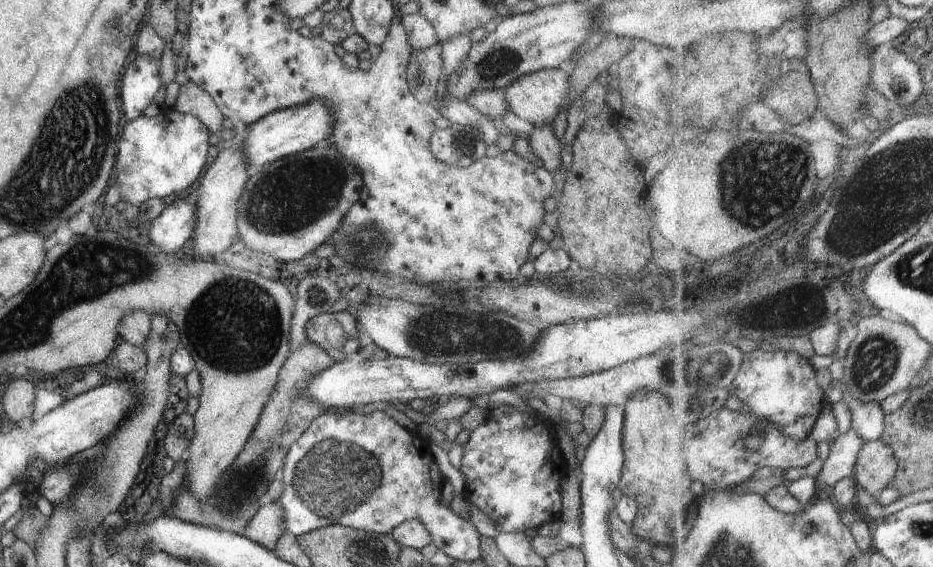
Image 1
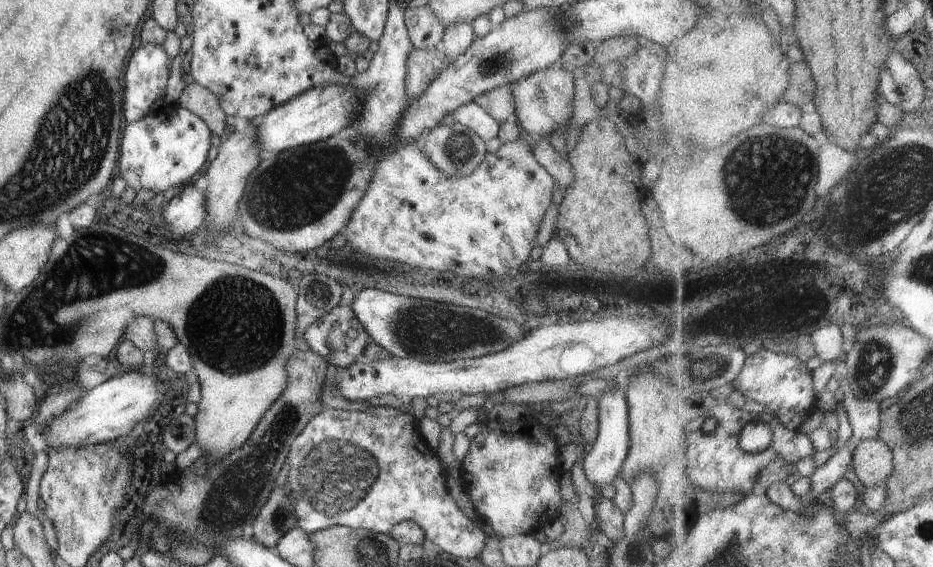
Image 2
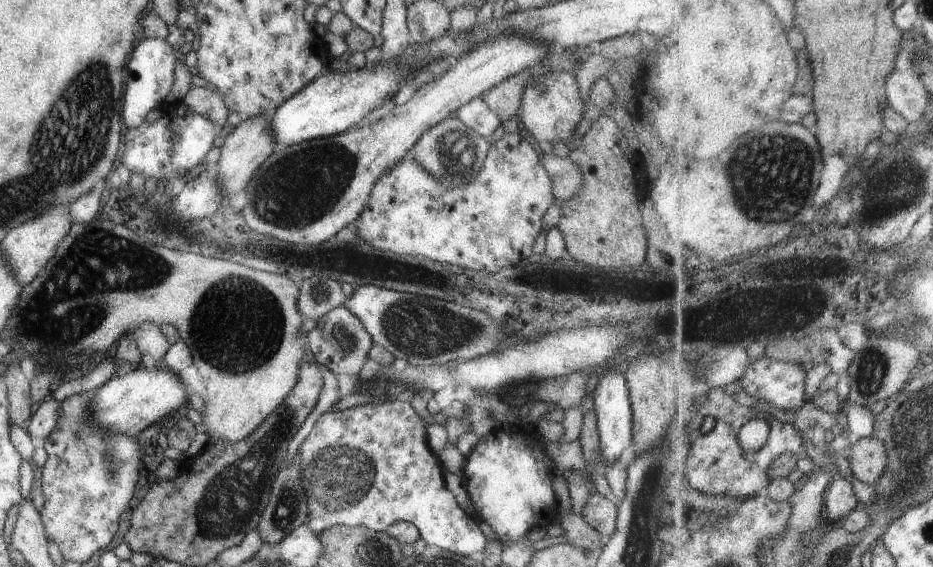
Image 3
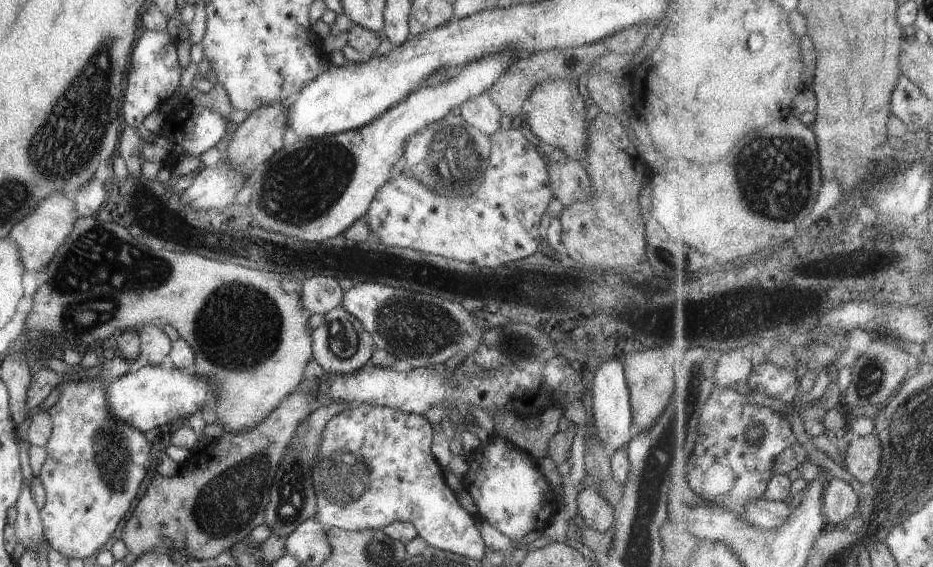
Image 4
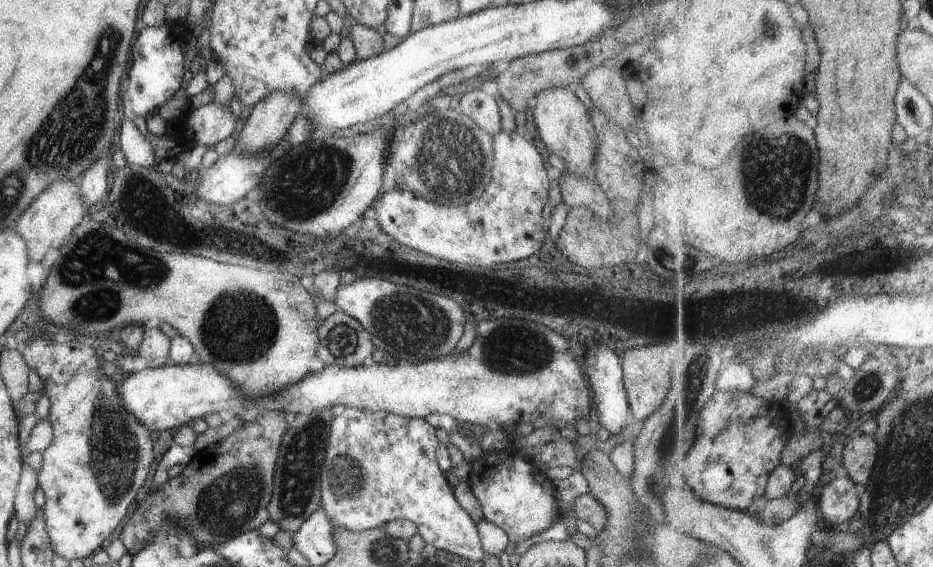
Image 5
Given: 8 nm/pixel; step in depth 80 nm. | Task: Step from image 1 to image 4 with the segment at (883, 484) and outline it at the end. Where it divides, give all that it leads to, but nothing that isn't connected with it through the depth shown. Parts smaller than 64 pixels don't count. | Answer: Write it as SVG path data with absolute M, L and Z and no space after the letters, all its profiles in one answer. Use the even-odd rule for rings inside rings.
M877 435L857 436L849 442L843 465L847 477L855 478L861 485L869 484L880 469L882 444Z

